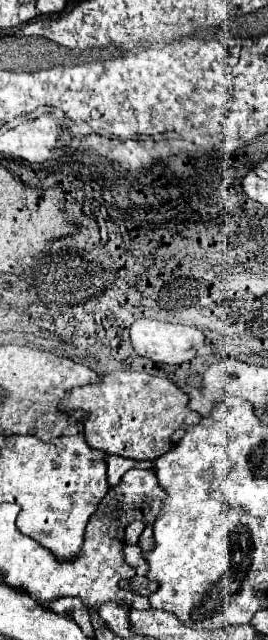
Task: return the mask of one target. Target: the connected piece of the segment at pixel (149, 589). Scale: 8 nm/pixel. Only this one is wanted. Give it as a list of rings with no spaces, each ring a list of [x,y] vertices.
[[[138,575],[132,579],[121,581],[119,586],[125,590],[135,591],[135,593],[139,593],[139,595],[144,597],[149,597],[151,593],[155,593],[159,589],[157,581],[151,581],[147,577]]]

